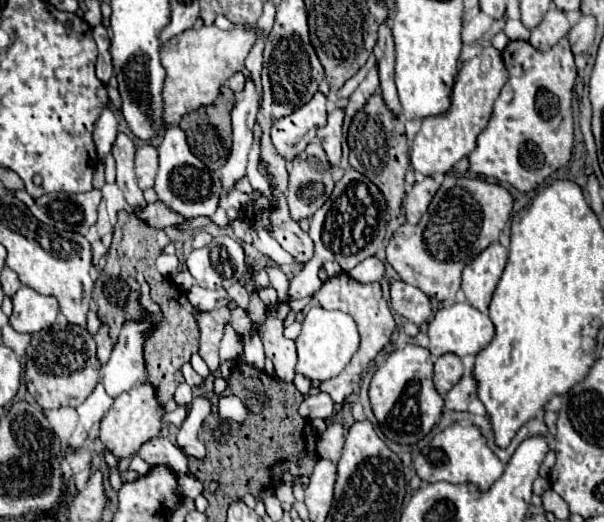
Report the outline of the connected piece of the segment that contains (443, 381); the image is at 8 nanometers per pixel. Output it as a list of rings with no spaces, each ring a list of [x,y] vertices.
[[[447,353],[443,357],[439,357],[435,361],[435,373],[433,373],[433,383],[435,383],[435,389],[445,395],[463,375],[463,365],[461,365],[461,359],[455,357],[453,353]]]

